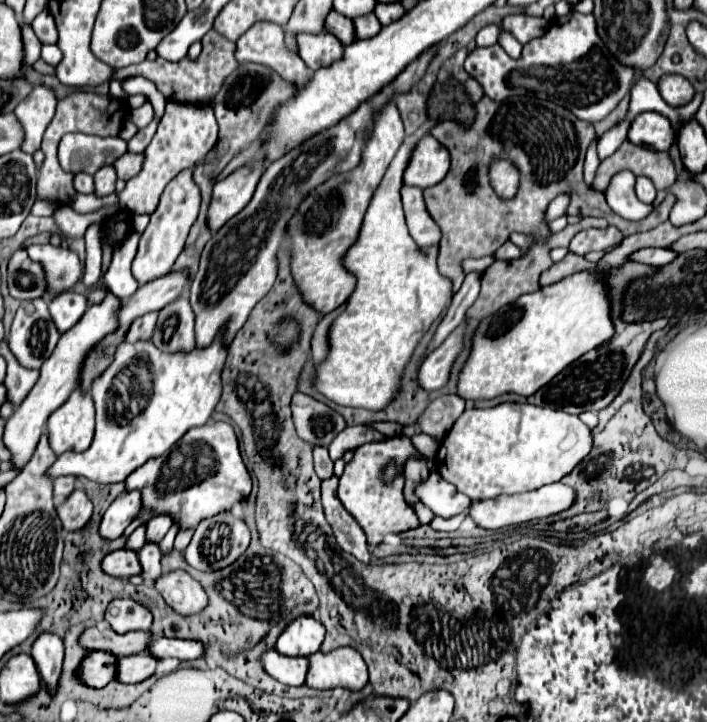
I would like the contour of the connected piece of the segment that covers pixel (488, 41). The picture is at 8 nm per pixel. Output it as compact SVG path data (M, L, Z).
M487 24L477 34L477 46L493 46L493 44L497 44L499 32L501 32L501 24Z

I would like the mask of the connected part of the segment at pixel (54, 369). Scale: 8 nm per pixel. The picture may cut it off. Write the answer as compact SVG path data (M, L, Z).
M111 292L105 296L103 304L97 306L89 306L85 316L71 328L67 330L67 334L61 334L57 348L53 350L51 358L43 364L43 370L39 370L39 380L33 386L33 390L27 394L27 398L13 410L13 414L9 416L9 420L5 422L5 432L3 432L3 444L5 448L11 452L11 464L13 470L23 468L35 448L37 442L45 430L47 418L51 416L51 412L55 412L67 398L69 394L77 388L77 380L79 380L79 366L83 366L83 356L87 356L87 350L91 350L91 346L99 340L105 338L111 330L115 330L113 326L117 326L115 318L117 318L117 310L121 306L121 300L115 298Z

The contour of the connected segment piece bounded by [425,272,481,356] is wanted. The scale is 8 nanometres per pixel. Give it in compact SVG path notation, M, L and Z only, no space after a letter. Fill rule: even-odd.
M475 272L465 276L465 282L463 282L461 290L453 296L453 300L451 300L451 304L449 304L449 308L447 308L443 320L439 322L439 326L437 326L433 338L431 338L429 346L427 346L425 356L431 354L437 346L441 346L443 338L447 338L447 336L461 324L461 320L465 318L467 308L469 308L469 306L475 302L475 298L479 296L479 280L481 280L481 276L475 274Z

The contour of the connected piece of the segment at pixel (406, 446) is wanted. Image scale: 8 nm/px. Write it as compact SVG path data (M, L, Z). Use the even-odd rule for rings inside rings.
M399 434L385 438L381 442L359 446L355 450L353 460L345 466L345 472L339 480L339 500L343 502L345 510L357 520L357 524L363 528L371 548L379 546L387 534L399 534L421 526L415 510L403 498L403 474L397 474L393 480L383 478L383 468L389 466L391 462L399 470L403 470L409 458L419 458L419 456L420 453L413 446L411 438Z

